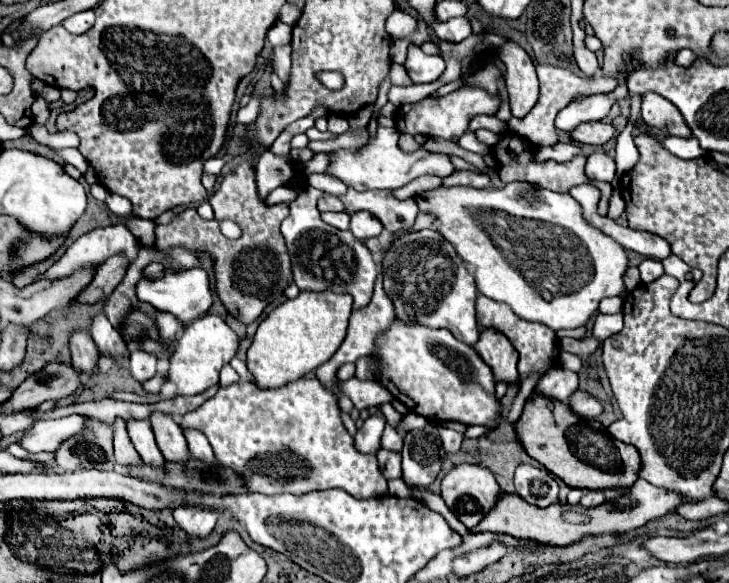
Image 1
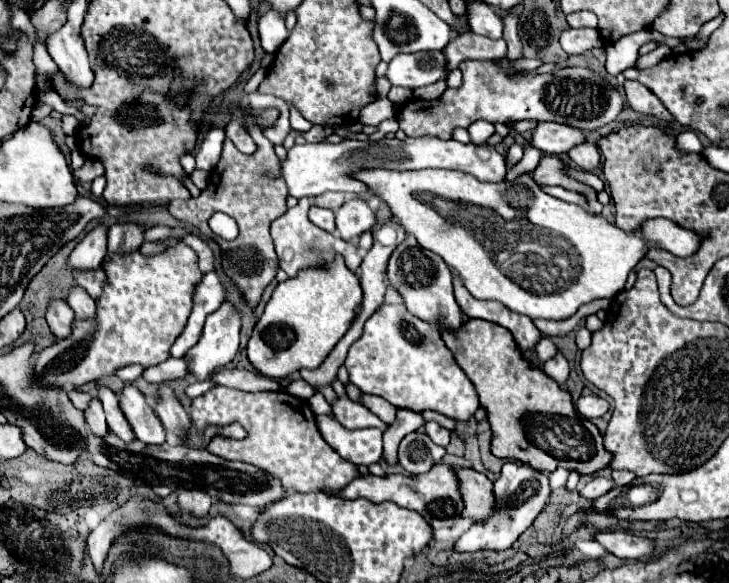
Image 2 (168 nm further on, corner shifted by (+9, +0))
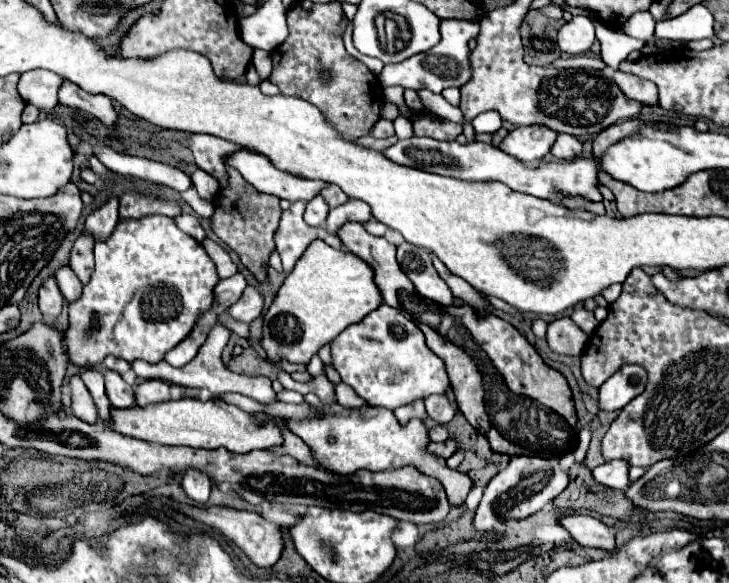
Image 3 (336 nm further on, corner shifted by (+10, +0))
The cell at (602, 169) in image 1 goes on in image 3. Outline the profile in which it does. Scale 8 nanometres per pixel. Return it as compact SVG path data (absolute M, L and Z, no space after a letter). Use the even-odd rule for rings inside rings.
M559 134L549 150L549 154L557 160L573 160L577 156L581 156L581 142L569 134Z

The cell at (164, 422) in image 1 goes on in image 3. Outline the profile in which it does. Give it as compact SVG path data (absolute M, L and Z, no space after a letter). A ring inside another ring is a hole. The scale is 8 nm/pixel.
M105 370L103 376L105 376L105 392L113 406L129 408L135 404L133 402L133 386L129 386L117 372Z

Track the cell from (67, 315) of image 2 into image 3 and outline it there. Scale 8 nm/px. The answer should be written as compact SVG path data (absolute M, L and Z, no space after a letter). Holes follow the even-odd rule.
M51 276L39 288L39 308L45 316L57 318L61 314L61 306L63 306L63 296L55 278Z

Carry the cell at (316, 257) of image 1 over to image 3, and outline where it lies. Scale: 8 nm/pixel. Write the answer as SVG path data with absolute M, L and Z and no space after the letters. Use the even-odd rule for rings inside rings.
M293 202L287 210L283 210L279 228L275 232L275 248L281 254L285 272L293 270L295 262L303 256L303 252L313 240L323 240L329 246L343 250L341 240L337 240L335 234L329 234L321 226L317 228L307 226L303 220L303 210L305 210L305 202Z

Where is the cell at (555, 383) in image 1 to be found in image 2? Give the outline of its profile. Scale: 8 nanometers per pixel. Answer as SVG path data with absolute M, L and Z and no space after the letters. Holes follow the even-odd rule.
M558 352L558 356L554 356L542 366L542 372L546 372L546 376L550 376L554 382L564 386L570 374L570 366L568 366L568 360L562 356L562 352Z

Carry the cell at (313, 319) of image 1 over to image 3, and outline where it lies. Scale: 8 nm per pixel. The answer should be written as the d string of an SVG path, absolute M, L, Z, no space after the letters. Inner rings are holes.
M315 240L285 278L277 298L267 310L261 344L273 362L287 358L289 362L307 364L323 344L329 344L347 326L361 322L369 312L377 310L381 300L375 272L363 258L331 248L323 240Z

